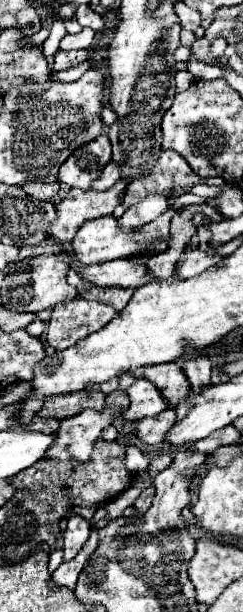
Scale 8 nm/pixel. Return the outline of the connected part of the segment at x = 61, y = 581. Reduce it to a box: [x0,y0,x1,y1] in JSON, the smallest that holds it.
[51,527,99,589]

